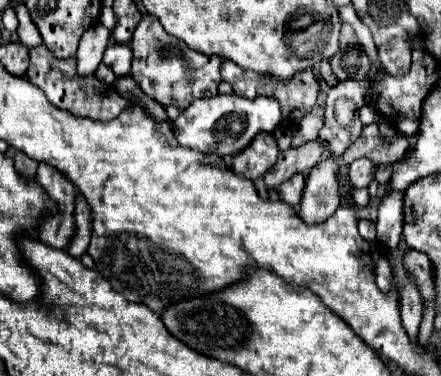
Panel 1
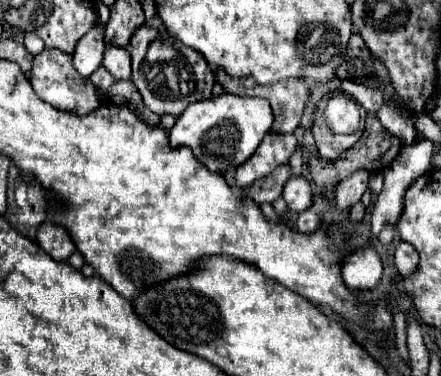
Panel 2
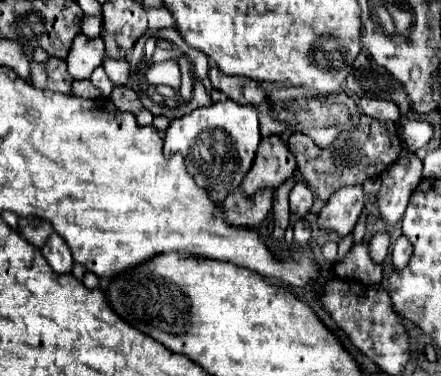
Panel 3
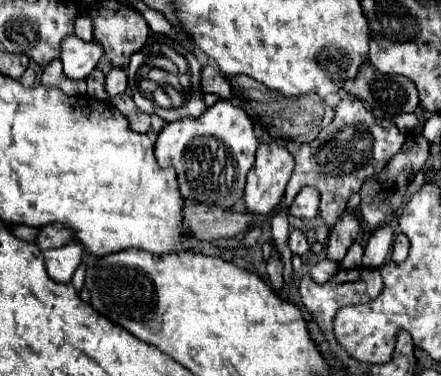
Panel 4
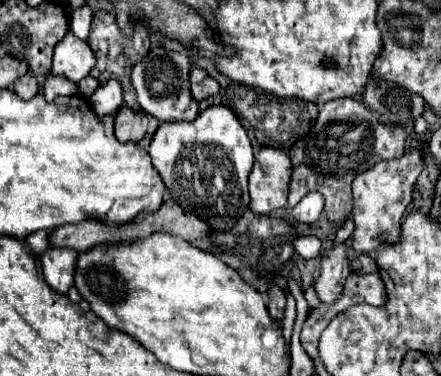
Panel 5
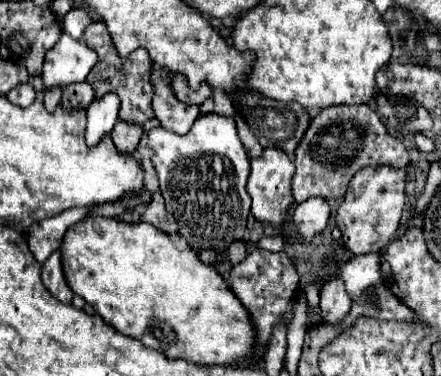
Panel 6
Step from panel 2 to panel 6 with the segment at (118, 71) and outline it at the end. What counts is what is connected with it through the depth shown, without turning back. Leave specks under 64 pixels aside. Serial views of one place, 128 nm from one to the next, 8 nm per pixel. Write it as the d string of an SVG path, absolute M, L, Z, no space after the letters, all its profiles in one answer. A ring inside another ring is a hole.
M104 96L100 100L94 100L88 108L88 126L86 126L86 144L96 146L104 136L108 136L118 122L118 108L120 98L118 96Z

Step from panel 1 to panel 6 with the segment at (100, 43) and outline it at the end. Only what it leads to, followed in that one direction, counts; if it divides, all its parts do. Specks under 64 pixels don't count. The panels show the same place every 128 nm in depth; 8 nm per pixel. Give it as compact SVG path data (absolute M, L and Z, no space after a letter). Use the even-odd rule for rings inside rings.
M62 34L54 48L50 48L44 56L42 80L46 88L68 86L74 82L84 82L92 66L96 64L96 52L88 48L84 42Z

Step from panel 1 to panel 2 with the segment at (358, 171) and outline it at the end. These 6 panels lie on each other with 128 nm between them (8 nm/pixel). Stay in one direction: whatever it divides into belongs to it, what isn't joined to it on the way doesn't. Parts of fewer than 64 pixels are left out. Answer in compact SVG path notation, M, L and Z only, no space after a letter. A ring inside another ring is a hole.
M354 172L348 180L342 180L334 190L336 208L350 210L354 204L358 204L368 188L368 176L368 172Z

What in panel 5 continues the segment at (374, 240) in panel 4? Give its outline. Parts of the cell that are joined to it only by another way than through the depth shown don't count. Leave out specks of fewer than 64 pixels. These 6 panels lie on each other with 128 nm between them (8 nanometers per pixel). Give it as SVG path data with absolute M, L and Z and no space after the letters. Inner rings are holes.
M360 254L356 260L352 260L352 270L356 274L372 274L378 272L378 266L370 254Z

